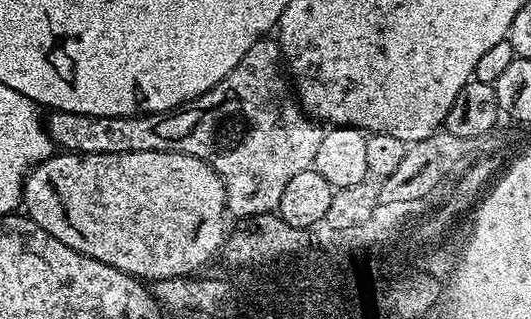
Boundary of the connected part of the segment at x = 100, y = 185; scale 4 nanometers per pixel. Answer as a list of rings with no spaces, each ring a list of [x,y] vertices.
[[[135,151],[134,153],[120,153],[119,155],[95,155],[94,153],[70,153],[58,152],[39,165],[34,165],[29,171],[23,186],[23,209],[24,212],[43,231],[55,235],[59,243],[68,243],[68,246],[87,255],[91,259],[99,259],[99,263],[107,263],[127,276],[132,277],[135,273],[145,274],[148,277],[163,278],[173,273],[181,273],[184,277],[196,274],[213,256],[217,249],[222,248],[227,237],[225,229],[225,217],[227,218],[227,206],[225,204],[225,184],[218,173],[205,161],[198,157],[192,157],[186,153],[156,153],[155,151]]]

